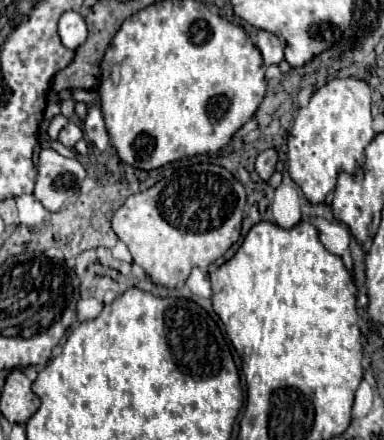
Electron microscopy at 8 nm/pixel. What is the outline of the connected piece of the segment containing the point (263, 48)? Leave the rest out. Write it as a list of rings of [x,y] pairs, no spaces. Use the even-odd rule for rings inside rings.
[[[259,31],[257,47],[265,59],[265,65],[273,65],[273,63],[283,61],[283,43],[277,39],[277,35],[273,35],[269,31]]]

